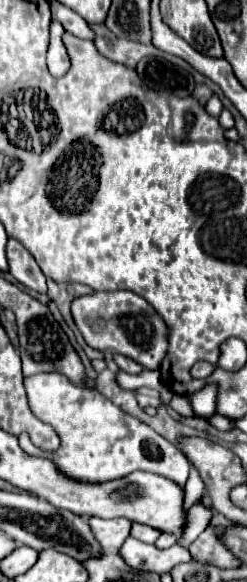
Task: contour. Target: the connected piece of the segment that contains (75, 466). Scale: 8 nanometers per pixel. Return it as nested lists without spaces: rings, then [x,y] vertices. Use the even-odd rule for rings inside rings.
[[[37,373],[25,377],[25,389],[33,415],[39,421],[51,425],[61,439],[57,453],[45,453],[37,449],[27,435],[19,435],[19,445],[25,453],[53,461],[59,473],[79,483],[113,481],[139,469],[167,477],[177,485],[185,485],[189,477],[189,461],[179,451],[179,447],[163,439],[149,425],[123,413],[97,389],[77,387],[61,373]],[[145,443],[147,443],[147,453],[145,453]]]

